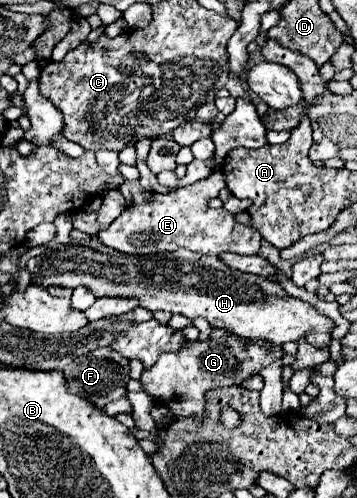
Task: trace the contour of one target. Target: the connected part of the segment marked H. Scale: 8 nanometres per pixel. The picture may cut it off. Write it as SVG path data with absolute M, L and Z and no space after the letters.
M78 240L78 246L74 242L58 244L52 248L52 252L30 258L26 264L26 270L36 280L36 284L44 286L44 288L48 288L48 286L66 286L66 288L86 286L98 298L100 296L136 298L140 302L140 306L150 312L166 310L172 314L182 314L186 318L206 318L212 328L224 328L224 330L230 330L236 336L244 336L244 338L266 338L274 344L284 344L290 340L298 342L300 336L306 336L310 344L314 344L314 346L320 344L317 345L318 348L326 347L328 345L321 344L324 342L330 344L330 334L334 328L332 320L318 314L318 310L312 304L286 294L286 290L280 286L278 280L232 270L218 256L202 256L202 254L194 254L194 252L190 252L188 258L184 258L182 252L132 256L132 254L124 254L114 248L108 248L98 240Z

